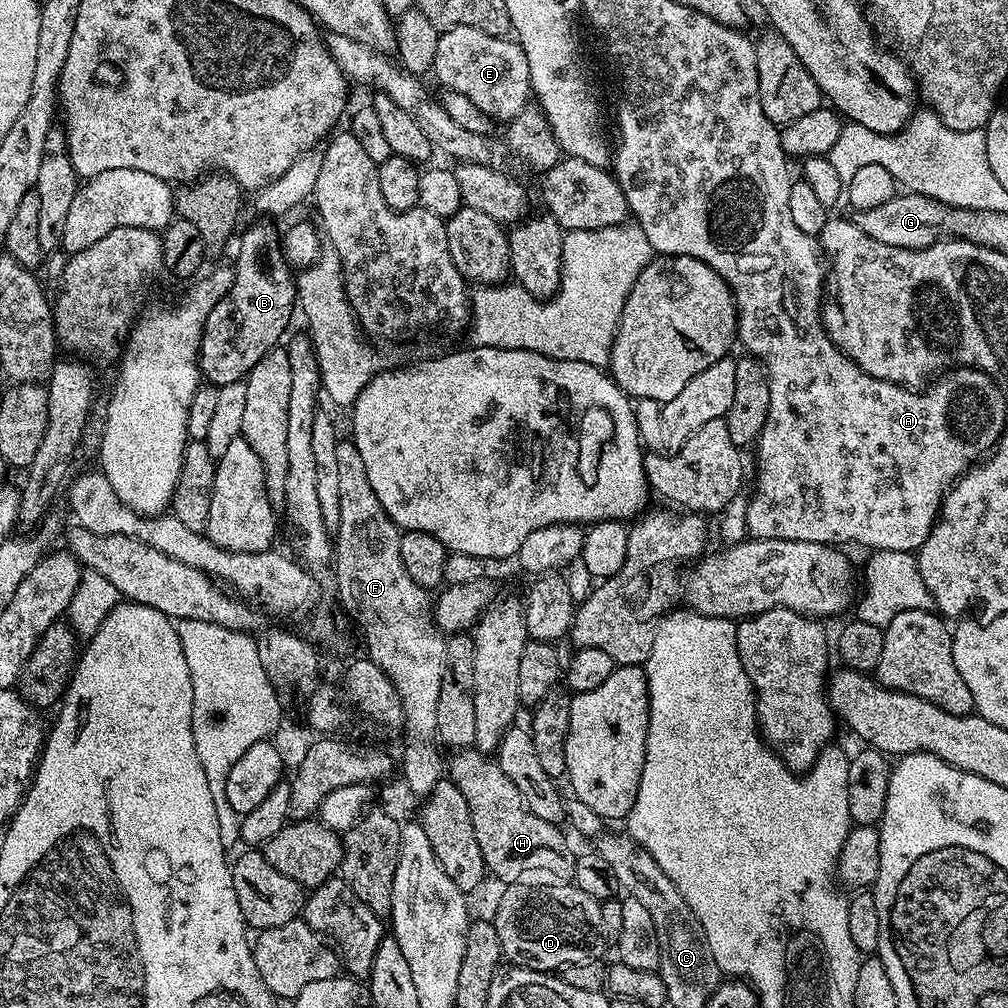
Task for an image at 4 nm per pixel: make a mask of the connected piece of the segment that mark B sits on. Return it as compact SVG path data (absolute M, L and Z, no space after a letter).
M264 223L268 224L252 224L245 232L243 229L239 233L240 253L234 260L233 285L226 289L223 293L225 296L221 300L219 298L213 303L212 309L208 311L208 317L203 321L204 333L198 363L201 377L213 386L243 381L248 372L254 370L254 366L258 366L262 357L285 339L284 331L288 328L292 308L294 312L297 307L296 281L293 269L284 257L281 229L278 230L272 225L275 223Z

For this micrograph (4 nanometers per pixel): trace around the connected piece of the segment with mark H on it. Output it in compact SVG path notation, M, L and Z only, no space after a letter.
M475 747L462 748L455 753L452 761L447 761L446 776L462 790L462 798L466 798L466 806L470 810L470 822L474 822L474 838L478 838L478 846L482 850L484 867L501 880L501 885L521 884L522 886L558 886L571 884L574 881L574 866L577 853L572 852L568 840L559 831L557 825L546 822L546 818L538 818L526 806L522 794L518 794L518 786L502 774L499 764L491 755L476 751Z

